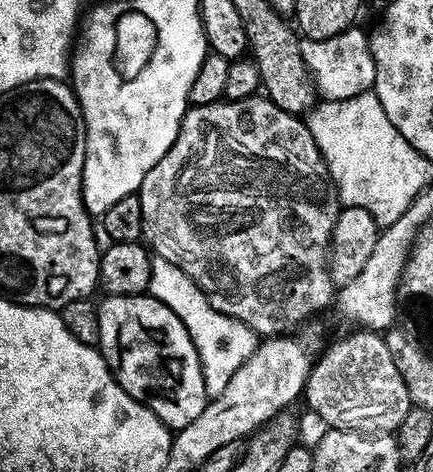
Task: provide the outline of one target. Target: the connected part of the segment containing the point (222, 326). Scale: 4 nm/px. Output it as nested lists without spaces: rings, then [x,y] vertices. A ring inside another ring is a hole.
[[[161,256],[153,259],[147,295],[158,298],[158,302],[170,306],[170,310],[178,314],[200,355],[200,364],[204,367],[204,385],[209,397],[222,394],[222,390],[226,390],[226,382],[234,378],[234,370],[238,370],[238,366],[242,366],[242,362],[254,354],[258,343],[256,333],[234,317],[214,310],[207,294],[184,271],[174,266],[174,262],[166,262],[166,258]]]

